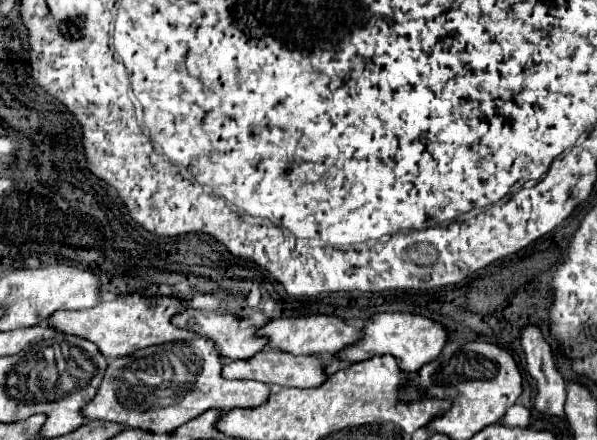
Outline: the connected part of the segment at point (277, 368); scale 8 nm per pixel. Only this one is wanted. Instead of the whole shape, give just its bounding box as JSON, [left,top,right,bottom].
[223,350,325,388]

